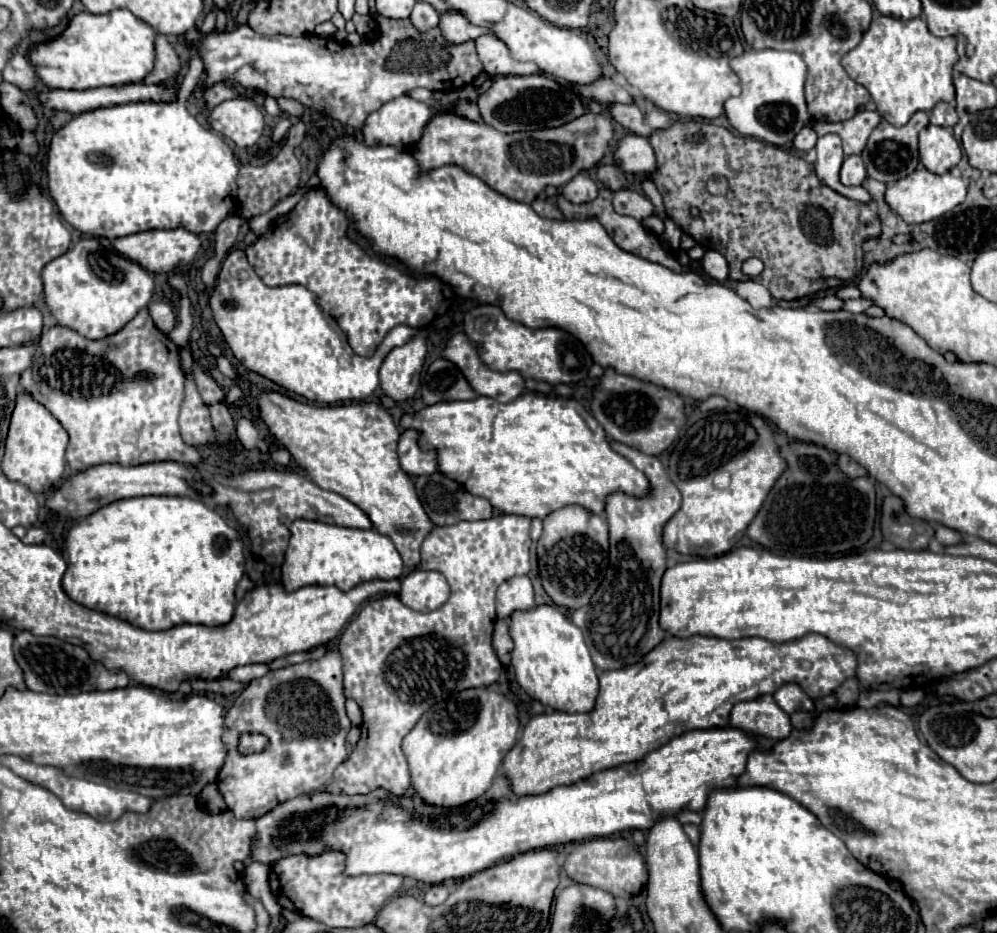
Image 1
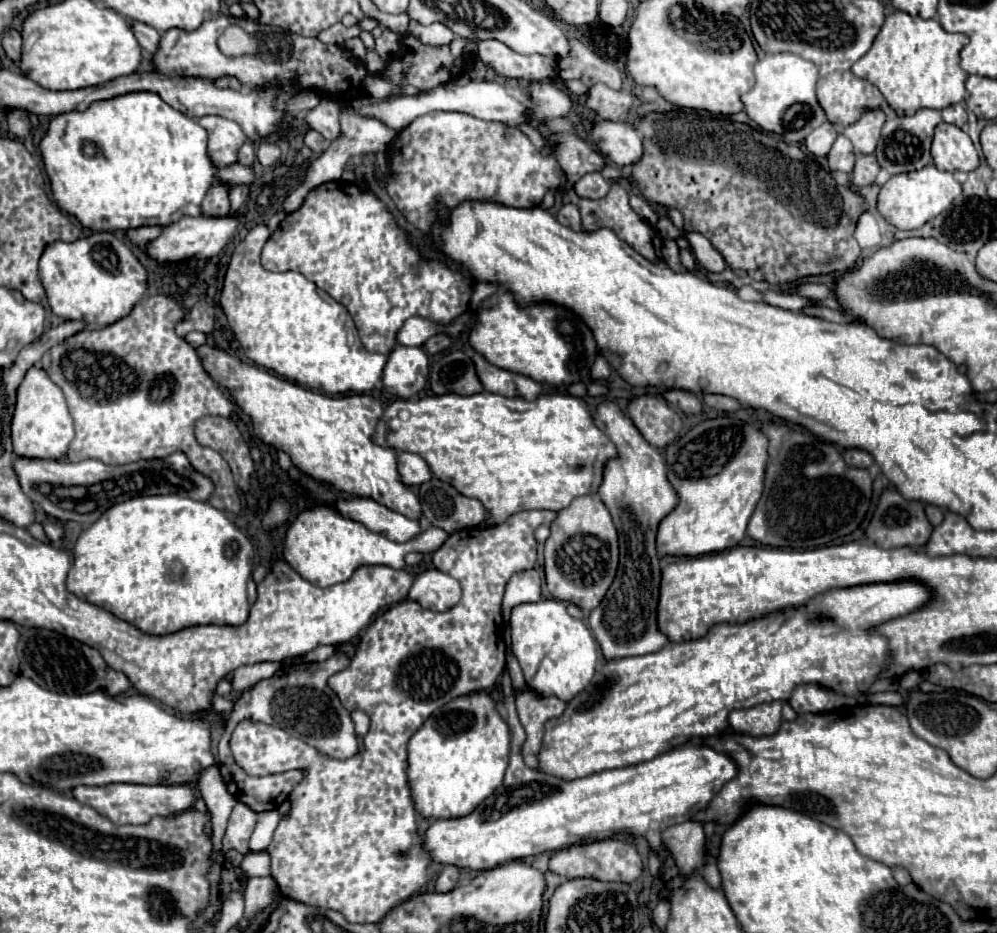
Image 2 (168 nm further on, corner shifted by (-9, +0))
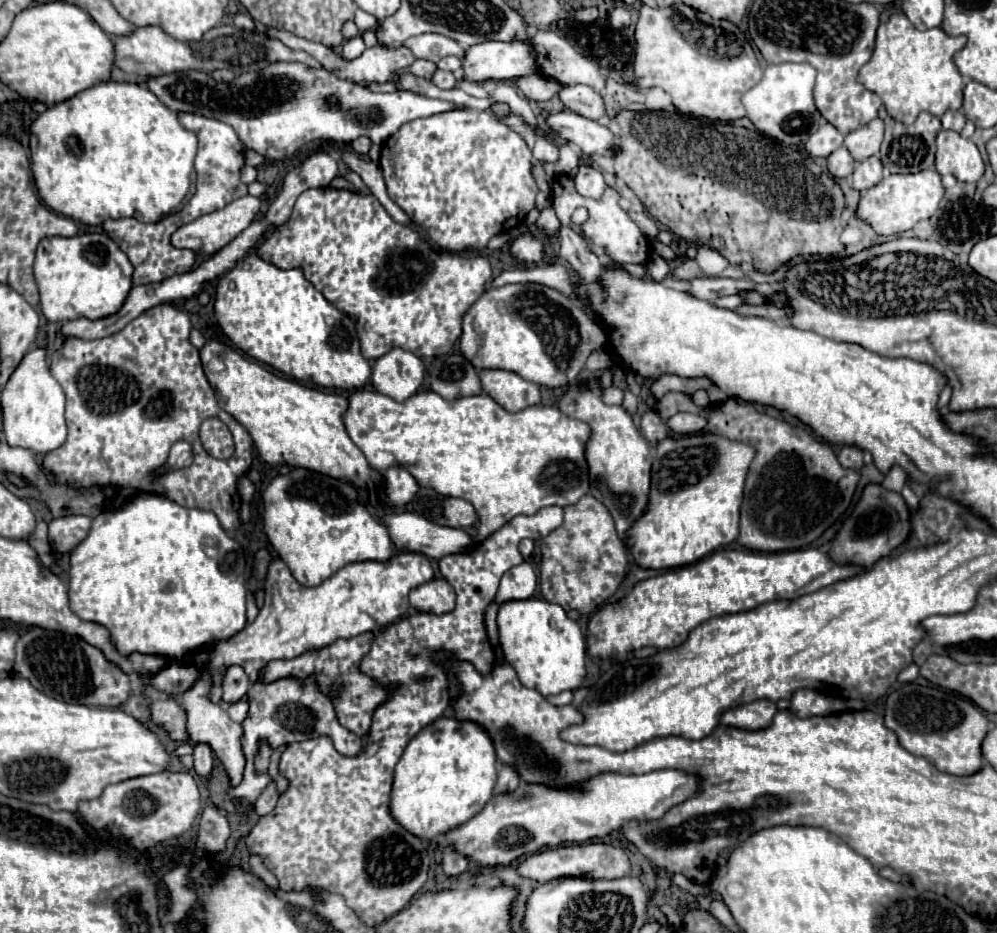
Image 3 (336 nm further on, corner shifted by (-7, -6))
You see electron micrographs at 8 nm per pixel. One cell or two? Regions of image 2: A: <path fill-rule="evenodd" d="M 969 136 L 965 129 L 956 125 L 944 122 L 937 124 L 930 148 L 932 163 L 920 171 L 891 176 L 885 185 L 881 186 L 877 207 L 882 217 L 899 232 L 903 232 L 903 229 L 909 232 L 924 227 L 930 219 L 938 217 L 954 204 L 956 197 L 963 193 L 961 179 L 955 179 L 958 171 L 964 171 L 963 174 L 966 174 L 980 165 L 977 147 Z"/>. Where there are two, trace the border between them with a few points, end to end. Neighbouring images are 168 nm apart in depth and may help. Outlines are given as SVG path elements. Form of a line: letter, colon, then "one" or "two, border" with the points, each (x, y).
A: two, border (931, 163), (940, 170), (946, 170), (955, 174)

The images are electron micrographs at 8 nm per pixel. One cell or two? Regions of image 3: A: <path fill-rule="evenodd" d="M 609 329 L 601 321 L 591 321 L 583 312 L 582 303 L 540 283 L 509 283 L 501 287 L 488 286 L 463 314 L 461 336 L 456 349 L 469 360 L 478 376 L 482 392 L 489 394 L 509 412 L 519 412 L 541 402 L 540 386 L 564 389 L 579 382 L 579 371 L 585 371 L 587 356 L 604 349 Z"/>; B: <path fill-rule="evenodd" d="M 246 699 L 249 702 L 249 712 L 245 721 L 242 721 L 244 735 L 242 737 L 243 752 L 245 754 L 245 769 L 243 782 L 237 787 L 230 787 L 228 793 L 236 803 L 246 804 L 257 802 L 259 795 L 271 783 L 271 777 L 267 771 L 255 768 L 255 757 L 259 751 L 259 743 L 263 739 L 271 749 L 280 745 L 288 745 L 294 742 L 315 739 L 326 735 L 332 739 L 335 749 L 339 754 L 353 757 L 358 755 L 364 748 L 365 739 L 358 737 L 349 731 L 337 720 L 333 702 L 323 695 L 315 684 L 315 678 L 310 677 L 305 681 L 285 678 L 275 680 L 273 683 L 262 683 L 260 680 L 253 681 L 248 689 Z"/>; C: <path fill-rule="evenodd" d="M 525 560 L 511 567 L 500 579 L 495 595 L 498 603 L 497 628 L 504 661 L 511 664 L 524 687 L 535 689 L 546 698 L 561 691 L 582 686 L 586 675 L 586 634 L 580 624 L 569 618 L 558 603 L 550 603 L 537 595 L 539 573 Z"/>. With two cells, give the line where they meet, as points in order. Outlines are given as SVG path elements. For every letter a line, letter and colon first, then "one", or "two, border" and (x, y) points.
A: two, border (479, 371), (481, 369), (494, 368), (512, 370), (539, 386)
B: one
C: two, border (536, 595), (529, 598), (512, 598), (500, 605)

